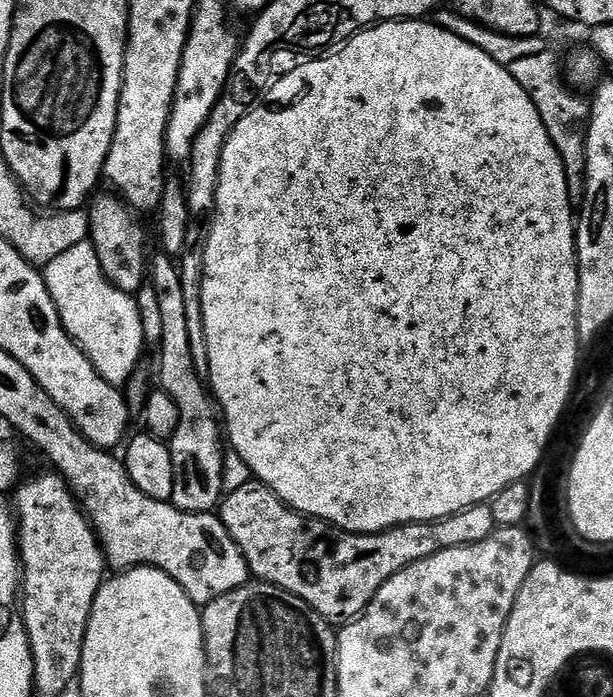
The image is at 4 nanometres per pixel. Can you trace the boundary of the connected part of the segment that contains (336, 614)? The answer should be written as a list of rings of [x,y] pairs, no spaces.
[[[251,483],[234,489],[232,493],[229,491],[218,505],[220,521],[224,523],[226,530],[242,550],[249,573],[257,581],[273,584],[302,598],[302,602],[309,604],[329,622],[337,622],[336,620],[348,622],[359,617],[374,598],[374,594],[378,594],[380,587],[406,566],[422,558],[430,558],[430,554],[438,554],[438,550],[450,550],[454,546],[470,546],[474,542],[482,542],[482,538],[489,536],[498,527],[494,522],[491,503],[485,502],[470,506],[441,520],[406,524],[398,528],[389,528],[386,532],[371,534],[346,532],[342,528],[325,524],[323,520],[313,520],[310,516],[293,512],[265,484]]]

